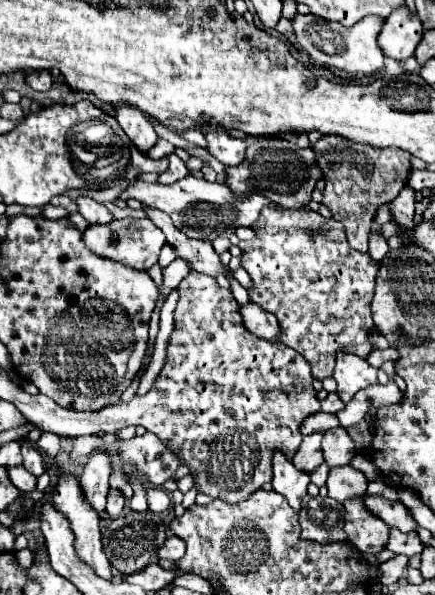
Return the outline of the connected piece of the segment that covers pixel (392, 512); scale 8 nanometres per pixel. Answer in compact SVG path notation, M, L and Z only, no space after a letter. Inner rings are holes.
M370 495L366 497L366 503L368 503L370 511L374 515L378 515L380 519L384 519L390 527L398 527L404 533L418 531L418 523L404 503L388 501L388 499L382 499L382 497L370 497Z

